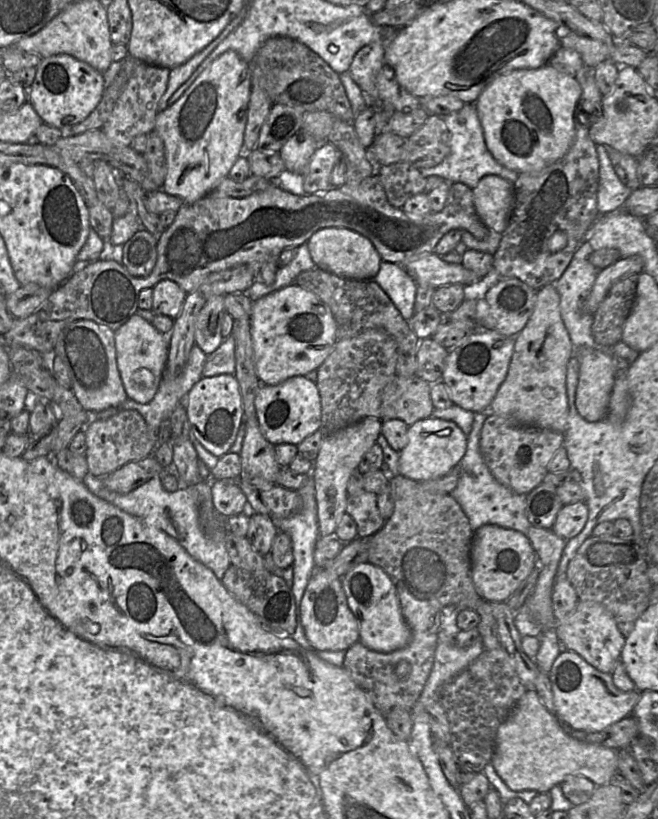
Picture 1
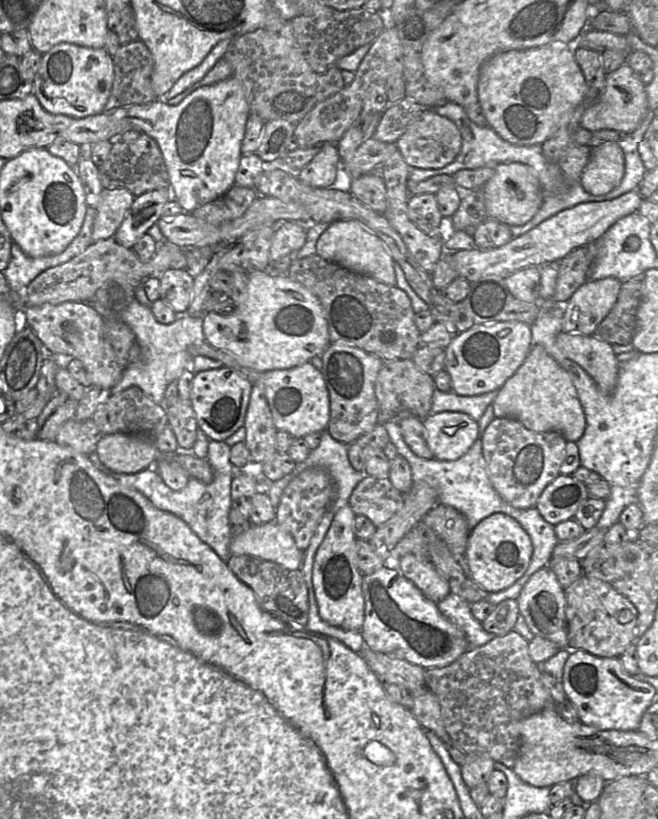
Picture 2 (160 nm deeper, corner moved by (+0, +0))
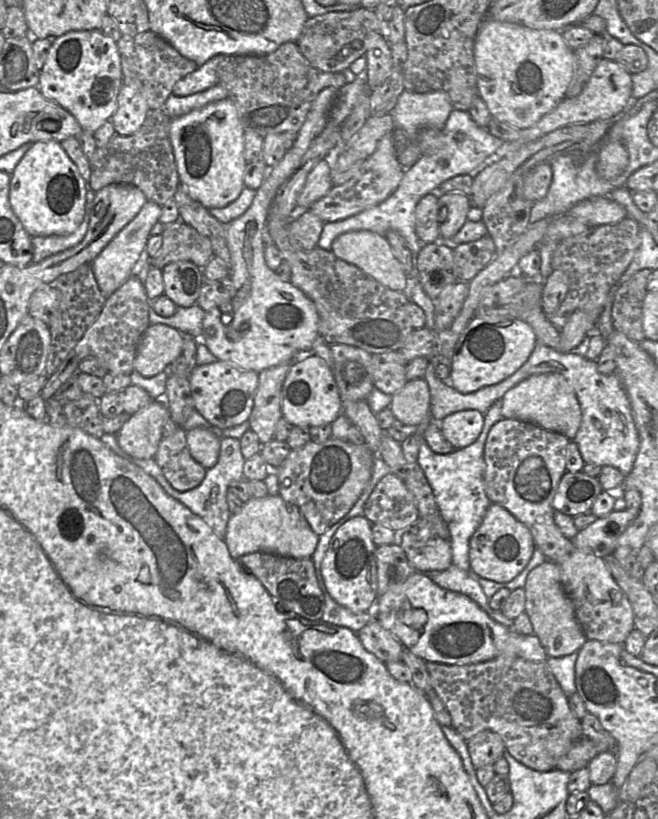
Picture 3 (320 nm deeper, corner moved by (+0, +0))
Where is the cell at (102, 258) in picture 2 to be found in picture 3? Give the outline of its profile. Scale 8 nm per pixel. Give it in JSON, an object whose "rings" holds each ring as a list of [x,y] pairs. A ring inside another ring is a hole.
{"rings":[[[182,221],[166,224],[161,235],[162,246],[151,258],[151,267],[162,270],[171,262],[190,261],[204,268],[214,256],[210,240]]]}

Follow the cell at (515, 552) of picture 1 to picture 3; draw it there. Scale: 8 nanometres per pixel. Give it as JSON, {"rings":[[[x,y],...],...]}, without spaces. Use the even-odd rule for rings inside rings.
{"rings":[[[491,503],[469,540],[470,571],[497,583],[509,582],[527,566],[535,547],[529,529],[504,507]]]}

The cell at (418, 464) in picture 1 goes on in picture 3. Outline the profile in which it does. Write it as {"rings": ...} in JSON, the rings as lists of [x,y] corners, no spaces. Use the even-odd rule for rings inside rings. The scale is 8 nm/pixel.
{"rings":[[[461,410],[439,422],[444,438],[455,450],[471,445],[482,432],[484,414],[478,410]]]}

